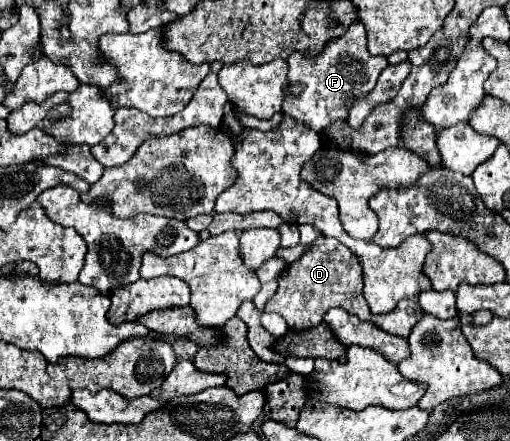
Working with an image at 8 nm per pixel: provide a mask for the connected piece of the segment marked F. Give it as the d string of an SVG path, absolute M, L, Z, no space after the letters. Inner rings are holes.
M356 21L348 27L348 31L342 37L330 39L320 55L306 57L306 55L294 51L288 57L288 65L290 65L288 81L292 85L302 83L304 89L300 95L288 93L284 97L282 113L290 115L292 119L296 119L300 123L306 123L314 131L322 131L322 129L330 127L336 119L348 117L348 107L356 99L368 95L374 89L376 79L378 79L380 71L388 65L388 61L386 61L386 57L380 57L380 55L374 57L368 53L364 25L360 21Z

